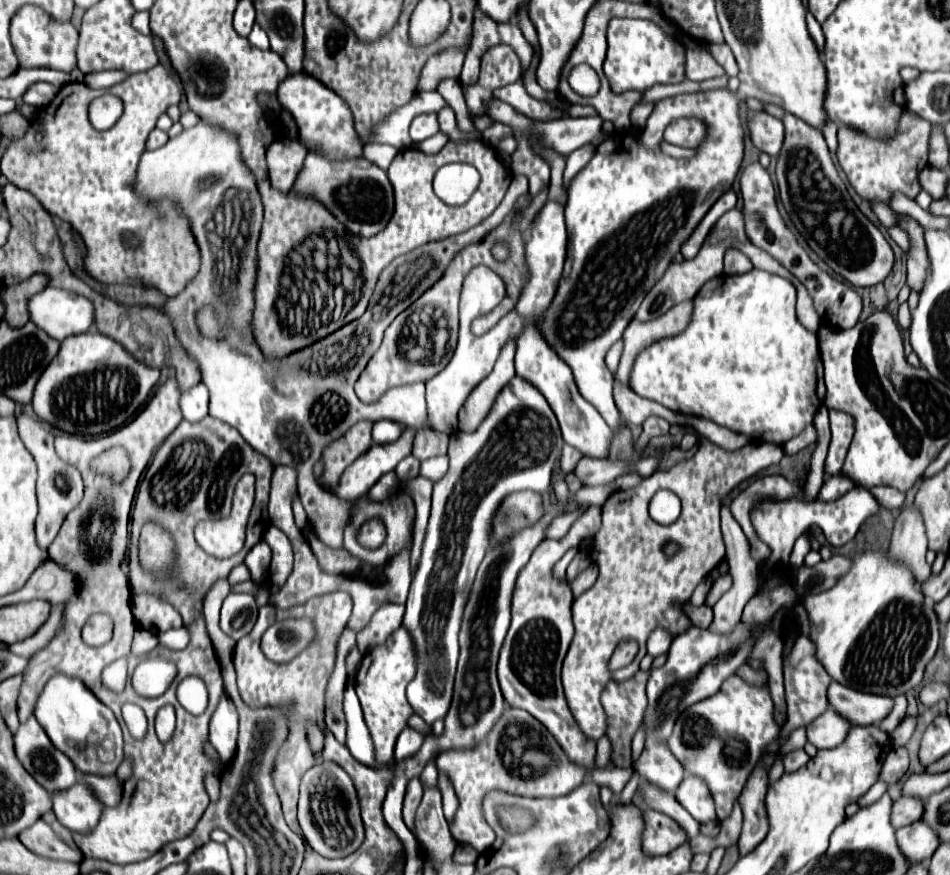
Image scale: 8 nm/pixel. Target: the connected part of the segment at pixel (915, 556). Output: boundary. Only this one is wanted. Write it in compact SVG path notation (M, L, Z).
M916 504L904 506L894 522L890 550L892 556L904 560L904 564L908 564L912 572L916 572L916 580L922 582L930 576L930 566L926 564L924 558L926 548L928 548L928 538L926 538L920 508Z

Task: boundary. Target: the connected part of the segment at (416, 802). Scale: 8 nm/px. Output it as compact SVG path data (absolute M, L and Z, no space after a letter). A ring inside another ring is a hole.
M412 778L406 788L406 798L404 798L404 824L414 830L414 814L416 808L420 806L422 800L422 784L418 778Z

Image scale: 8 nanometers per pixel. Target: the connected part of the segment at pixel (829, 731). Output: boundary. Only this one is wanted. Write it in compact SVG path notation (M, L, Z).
M828 708L824 714L820 714L812 724L808 724L806 734L808 742L812 742L818 750L822 748L836 748L840 746L850 732L852 724L840 716L834 708Z

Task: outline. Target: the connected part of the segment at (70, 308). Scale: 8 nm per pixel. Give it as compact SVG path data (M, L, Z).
M44 288L30 300L28 310L30 320L60 342L94 326L94 304L86 296L62 288Z

